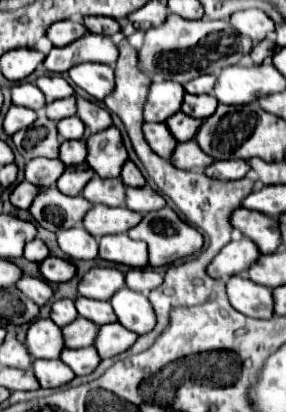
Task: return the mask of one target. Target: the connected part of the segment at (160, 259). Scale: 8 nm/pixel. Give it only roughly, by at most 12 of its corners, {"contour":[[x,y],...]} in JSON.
{"contour":[[170,207],[146,213],[128,237],[150,267],[200,251],[202,235]]}

